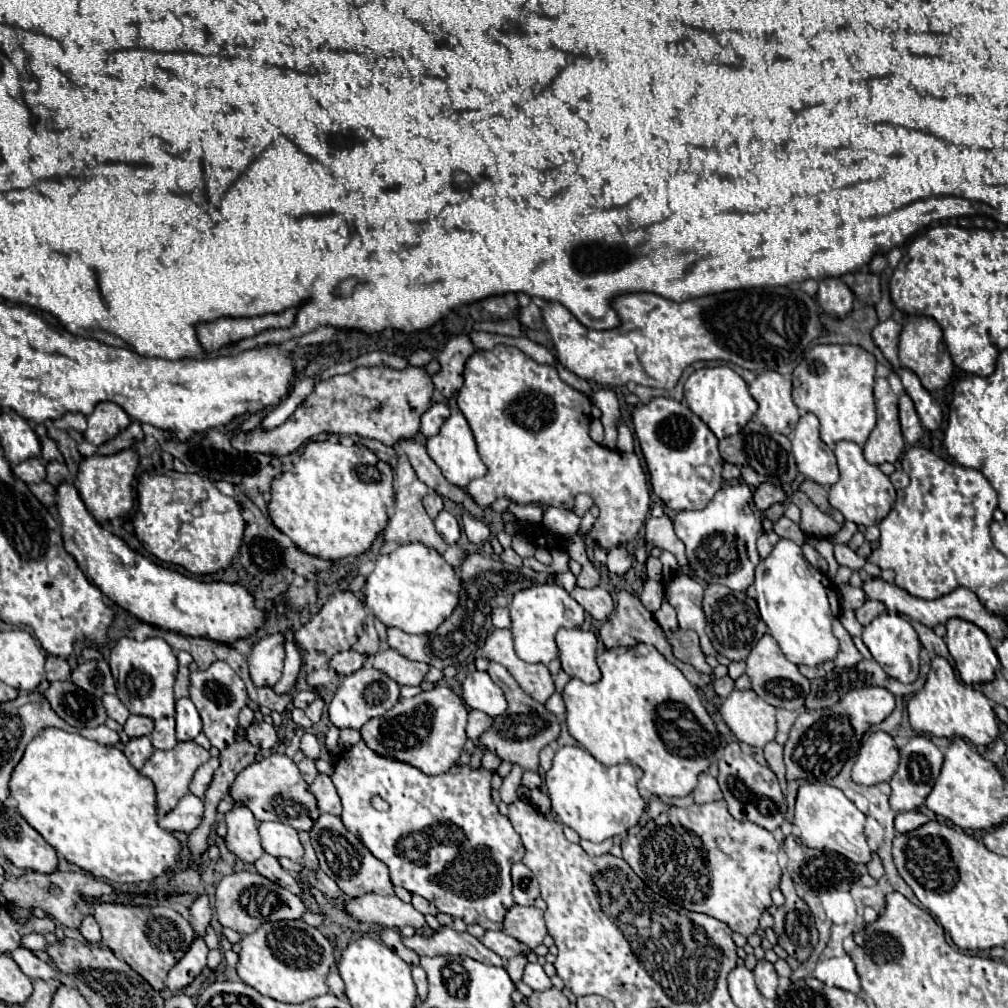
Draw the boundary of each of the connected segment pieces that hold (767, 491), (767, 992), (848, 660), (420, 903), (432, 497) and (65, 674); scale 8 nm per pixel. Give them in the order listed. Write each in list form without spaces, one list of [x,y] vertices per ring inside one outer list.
[[[762,483],[762,487],[754,489],[754,503],[760,511],[766,511],[774,503],[784,503],[788,495],[782,491],[782,487],[772,483]]]
[[[758,961],[756,969],[754,969],[754,977],[756,977],[756,987],[760,989],[760,993],[766,999],[776,999],[776,987],[778,987],[778,975],[772,963]]]
[[[838,619],[834,621],[834,635],[836,635],[838,641],[840,641],[840,653],[838,653],[836,661],[834,661],[836,667],[854,667],[856,663],[860,663],[860,661],[862,661],[862,655],[860,655],[860,651],[856,649],[850,633],[842,627],[842,623],[840,623]]]
[[[412,895],[412,905],[414,905],[420,913],[424,913],[424,915],[438,915],[438,909],[436,909],[430,901],[426,901],[424,897],[420,897],[420,895]]]
[[[434,491],[424,499],[424,505],[426,505],[426,511],[430,513],[430,517],[432,517],[432,519],[436,517],[436,513],[438,513],[440,509],[444,509],[444,505],[442,505],[442,497],[440,497],[440,495],[436,495]]]
[[[48,655],[46,657],[46,679],[48,681],[64,681],[70,677],[70,665],[62,657]]]

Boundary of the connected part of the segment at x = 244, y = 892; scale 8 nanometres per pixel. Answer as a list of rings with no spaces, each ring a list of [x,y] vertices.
[[[240,871],[226,875],[216,889],[216,917],[222,927],[230,927],[242,935],[254,933],[262,923],[268,921],[296,921],[302,919],[306,907],[302,899],[278,883],[262,877],[260,873]]]

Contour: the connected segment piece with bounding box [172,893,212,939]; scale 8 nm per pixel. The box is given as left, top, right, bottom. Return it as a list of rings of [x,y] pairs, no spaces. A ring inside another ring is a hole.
[[[204,893],[194,905],[190,905],[190,907],[184,907],[177,903],[173,905],[172,908],[189,921],[200,939],[206,937],[206,929],[208,929],[208,925],[210,925],[210,921],[212,921],[212,909],[210,909],[210,905],[208,905],[206,893]]]

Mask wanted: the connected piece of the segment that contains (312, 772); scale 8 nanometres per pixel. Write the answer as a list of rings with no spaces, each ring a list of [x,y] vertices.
[[[302,759],[298,763],[298,769],[300,769],[300,773],[302,773],[302,777],[304,777],[306,783],[312,783],[316,779],[316,775],[318,775],[318,769],[316,769],[316,765],[314,765],[312,759]]]

